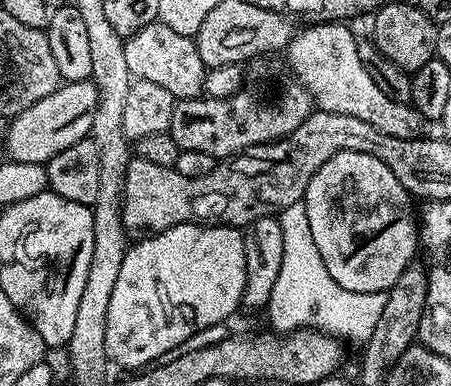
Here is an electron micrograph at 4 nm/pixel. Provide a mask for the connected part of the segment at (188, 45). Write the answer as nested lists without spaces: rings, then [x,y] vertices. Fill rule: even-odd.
[[[155,22],[148,24],[125,37],[124,58],[128,58],[131,77],[156,82],[164,86],[176,98],[198,98],[203,95],[202,72],[204,65],[198,47],[189,36],[176,34],[167,24]]]

